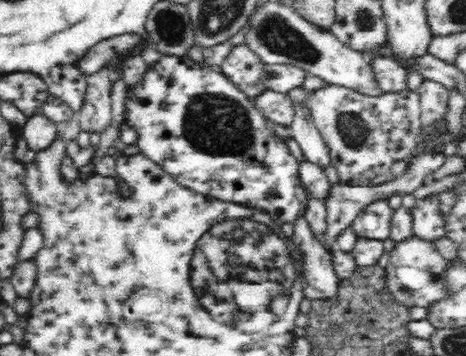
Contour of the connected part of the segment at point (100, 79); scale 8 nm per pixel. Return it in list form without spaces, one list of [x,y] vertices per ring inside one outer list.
[[[107,69],[100,72],[86,74],[88,88],[85,93],[81,109],[73,116],[80,123],[80,127],[89,133],[104,133],[110,125],[111,81]]]

